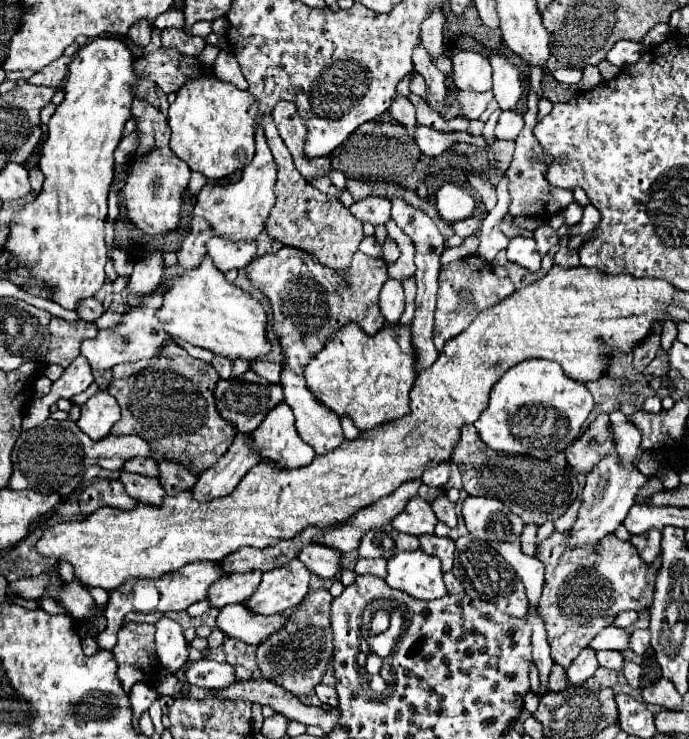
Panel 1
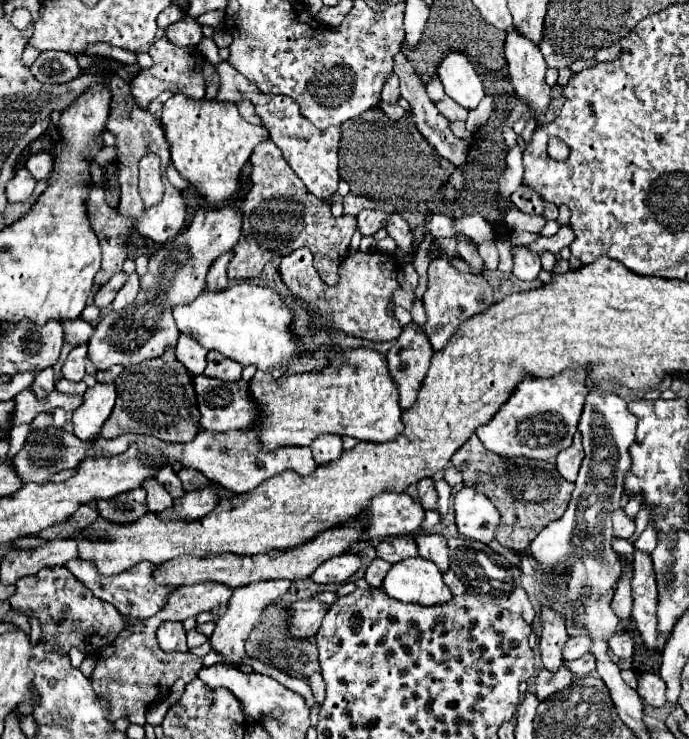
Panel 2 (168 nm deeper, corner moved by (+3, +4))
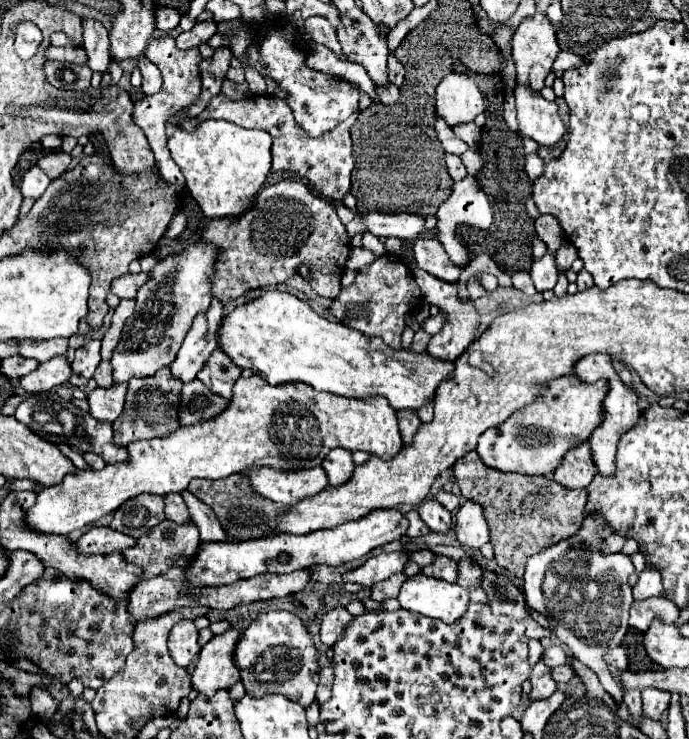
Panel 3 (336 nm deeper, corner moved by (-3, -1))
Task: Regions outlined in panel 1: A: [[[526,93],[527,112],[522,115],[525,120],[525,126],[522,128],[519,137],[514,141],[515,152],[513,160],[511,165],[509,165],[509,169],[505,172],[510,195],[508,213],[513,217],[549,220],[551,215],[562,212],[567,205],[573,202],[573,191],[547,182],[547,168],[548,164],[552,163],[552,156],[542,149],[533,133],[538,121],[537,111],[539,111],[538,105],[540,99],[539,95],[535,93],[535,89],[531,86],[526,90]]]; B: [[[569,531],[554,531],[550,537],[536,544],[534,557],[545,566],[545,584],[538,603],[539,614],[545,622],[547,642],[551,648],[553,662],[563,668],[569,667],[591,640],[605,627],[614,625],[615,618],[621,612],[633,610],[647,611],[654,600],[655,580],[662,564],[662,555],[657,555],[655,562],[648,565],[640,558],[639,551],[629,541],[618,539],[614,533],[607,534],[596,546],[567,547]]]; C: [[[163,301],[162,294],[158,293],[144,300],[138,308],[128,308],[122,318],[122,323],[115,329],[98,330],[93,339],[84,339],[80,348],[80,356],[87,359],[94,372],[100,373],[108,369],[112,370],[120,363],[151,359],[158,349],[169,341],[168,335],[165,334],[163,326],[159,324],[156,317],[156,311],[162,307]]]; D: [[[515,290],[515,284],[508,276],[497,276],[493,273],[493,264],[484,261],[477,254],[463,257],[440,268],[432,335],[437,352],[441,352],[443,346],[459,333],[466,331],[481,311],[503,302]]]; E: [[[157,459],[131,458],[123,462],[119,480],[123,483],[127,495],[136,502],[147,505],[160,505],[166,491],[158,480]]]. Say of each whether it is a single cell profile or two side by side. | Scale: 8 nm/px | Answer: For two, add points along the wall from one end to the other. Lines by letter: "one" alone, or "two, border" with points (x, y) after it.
A: one
B: one
C: one
D: one
E: two, border (122, 470), (140, 474), (157, 478)

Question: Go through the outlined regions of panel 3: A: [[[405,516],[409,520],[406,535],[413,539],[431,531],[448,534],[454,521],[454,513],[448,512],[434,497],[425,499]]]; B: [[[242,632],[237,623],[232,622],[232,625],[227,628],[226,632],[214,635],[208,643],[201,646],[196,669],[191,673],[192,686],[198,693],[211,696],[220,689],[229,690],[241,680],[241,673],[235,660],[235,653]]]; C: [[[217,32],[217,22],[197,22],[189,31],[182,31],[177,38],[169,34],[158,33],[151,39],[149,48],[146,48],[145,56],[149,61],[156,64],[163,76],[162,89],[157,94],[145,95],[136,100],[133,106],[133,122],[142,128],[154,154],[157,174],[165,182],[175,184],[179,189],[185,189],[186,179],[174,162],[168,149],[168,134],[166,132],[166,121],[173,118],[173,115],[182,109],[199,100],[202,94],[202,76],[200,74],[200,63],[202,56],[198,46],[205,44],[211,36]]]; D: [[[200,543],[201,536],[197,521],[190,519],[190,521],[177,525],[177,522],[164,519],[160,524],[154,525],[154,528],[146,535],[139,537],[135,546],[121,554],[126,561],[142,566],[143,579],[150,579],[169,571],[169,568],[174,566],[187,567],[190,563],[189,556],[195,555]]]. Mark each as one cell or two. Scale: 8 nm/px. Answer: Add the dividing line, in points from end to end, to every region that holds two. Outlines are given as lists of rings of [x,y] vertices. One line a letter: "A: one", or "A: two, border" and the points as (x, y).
A: two, border (416, 508), (420, 518), (430, 531)
B: one
C: two, border (175, 39), (174, 42), (181, 49), (197, 47)
D: one

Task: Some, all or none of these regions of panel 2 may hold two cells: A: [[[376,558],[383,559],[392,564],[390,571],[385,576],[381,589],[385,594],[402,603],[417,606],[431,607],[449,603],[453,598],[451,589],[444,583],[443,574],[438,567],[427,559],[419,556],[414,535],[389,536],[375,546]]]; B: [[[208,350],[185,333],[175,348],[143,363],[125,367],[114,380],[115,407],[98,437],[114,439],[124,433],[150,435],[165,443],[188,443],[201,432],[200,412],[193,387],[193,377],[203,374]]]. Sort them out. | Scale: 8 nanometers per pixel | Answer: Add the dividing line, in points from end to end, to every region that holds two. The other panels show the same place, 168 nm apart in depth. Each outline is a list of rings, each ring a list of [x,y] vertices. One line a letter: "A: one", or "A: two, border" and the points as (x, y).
A: two, border (419, 556), (402, 558), (392, 564)
B: two, border (174, 348), (175, 358), (192, 378)

